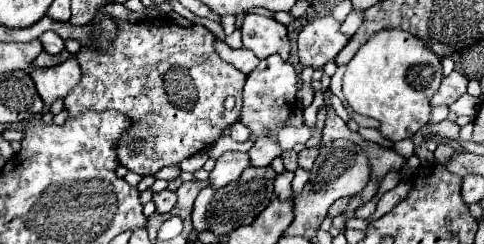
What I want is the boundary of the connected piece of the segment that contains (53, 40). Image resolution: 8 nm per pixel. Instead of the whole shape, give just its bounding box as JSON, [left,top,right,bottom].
[38,31,64,55]

